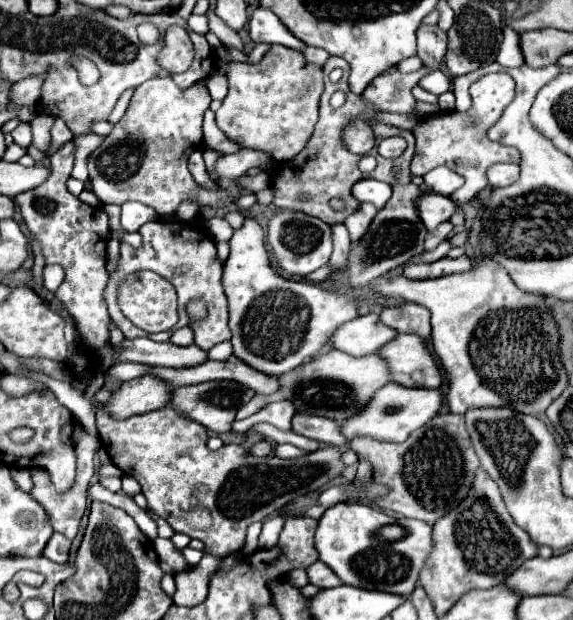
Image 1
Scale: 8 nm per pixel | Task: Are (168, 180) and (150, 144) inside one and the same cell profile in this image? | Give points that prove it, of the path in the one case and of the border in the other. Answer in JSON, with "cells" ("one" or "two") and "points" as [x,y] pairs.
{"cells":"one","points":[[164,172]]}

